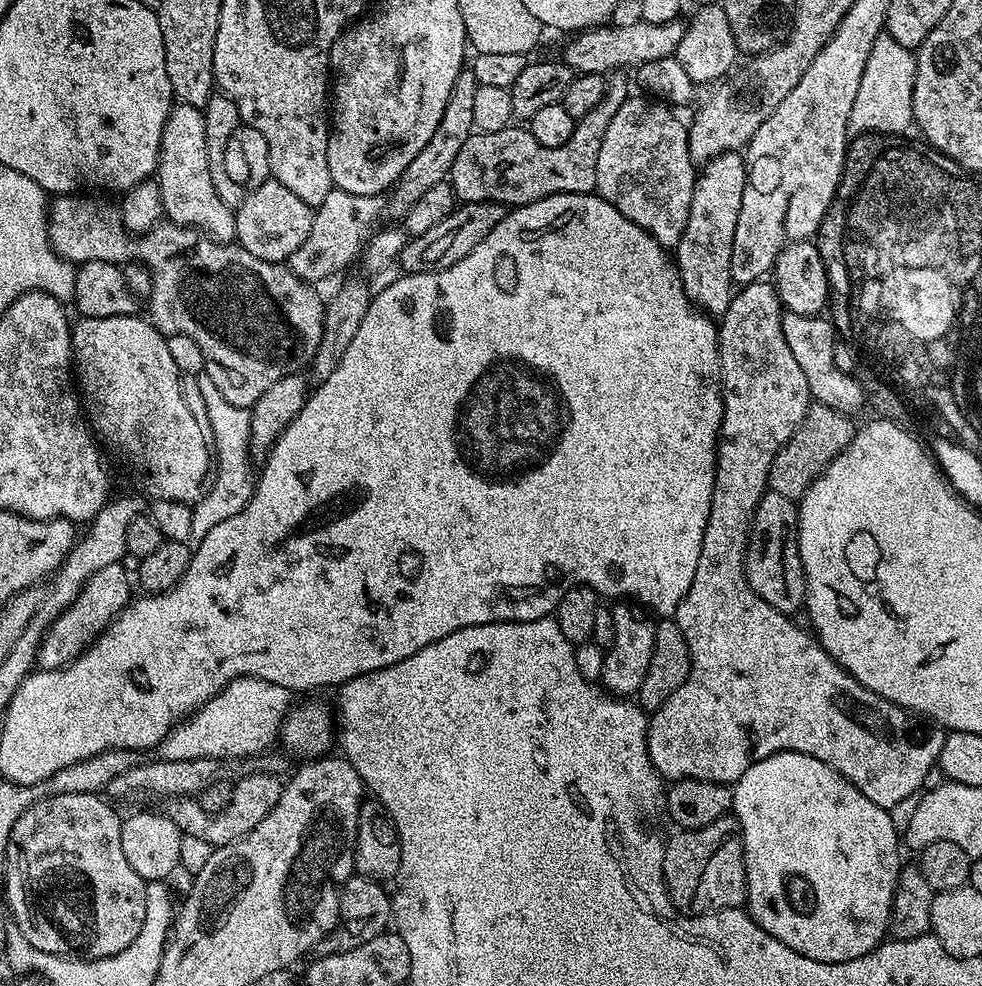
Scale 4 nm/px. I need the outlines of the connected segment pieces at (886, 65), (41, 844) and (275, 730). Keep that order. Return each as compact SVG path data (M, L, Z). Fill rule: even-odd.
M887 30L874 38L870 58L866 58L866 70L862 70L862 82L858 86L858 98L848 119L848 135L856 137L863 132L883 132L885 134L904 134L913 127L912 94L916 58L913 49L894 42Z
M57 792L49 794L33 802L32 805L14 822L14 830L10 830L10 842L6 850L2 853L4 860L4 900L8 903L8 908L12 911L11 923L26 934L26 939L33 946L38 946L38 950L46 950L46 954L55 956L67 956L73 960L97 960L98 958L110 958L114 954L122 954L138 938L138 930L142 930L142 922L146 922L146 890L148 884L138 874L134 874L130 862L126 862L126 857L122 854L122 830L120 829L121 813L116 813L111 808L103 795L94 792L75 792L66 794Z
M240 676L173 727L158 746L159 759L223 756L226 760L240 760L243 756L256 756L272 743L277 743L280 726L290 707L288 699L290 693L287 688L274 686L274 682L266 682L262 678Z

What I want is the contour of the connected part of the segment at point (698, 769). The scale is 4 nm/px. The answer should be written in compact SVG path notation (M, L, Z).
M768 282L743 285L733 295L724 315L719 317L718 339L724 413L716 446L714 494L710 498L710 514L702 534L702 554L698 554L694 582L674 613L676 625L688 640L692 669L686 682L666 698L658 711L651 713L648 722L650 762L668 782L713 780L732 786L750 766L762 762L762 758L779 752L797 752L818 758L818 762L826 762L826 766L838 770L838 774L858 786L870 802L895 809L895 804L911 801L925 787L924 779L937 767L945 729L917 722L913 713L858 683L826 654L811 631L803 632L792 624L791 615L774 610L770 602L762 602L762 598L750 590L746 578L748 533L752 530L752 515L756 513L758 502L769 491L770 466L778 450L794 430L798 430L812 400L806 377L782 334L782 305L775 287Z

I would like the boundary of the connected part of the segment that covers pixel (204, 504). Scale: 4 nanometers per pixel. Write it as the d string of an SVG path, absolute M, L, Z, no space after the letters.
M200 372L199 375L194 378L194 384L196 384L196 390L200 396L201 402L206 406L206 418L209 424L207 424L207 427L210 431L215 460L214 479L211 481L204 496L202 496L192 508L191 530L188 544L190 548L195 550L198 545L202 544L203 538L206 538L207 534L210 534L210 530L212 530L214 526L218 526L219 523L226 521L227 518L232 518L243 510L245 505L248 504L250 497L252 497L252 492L255 488L255 481L254 472L251 472L250 470L252 462L249 457L251 411L244 407L234 406L232 402L227 402L226 398L219 393L218 386L215 386L214 382L211 381L208 372Z

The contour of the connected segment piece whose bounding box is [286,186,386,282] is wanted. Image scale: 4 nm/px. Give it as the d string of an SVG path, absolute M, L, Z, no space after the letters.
M332 187L330 194L318 205L312 214L312 225L306 242L286 261L292 273L300 280L317 282L327 276L336 276L352 259L357 259L362 247L367 243L377 227L376 219L386 212L386 200L383 195L367 196L350 194L341 188Z

